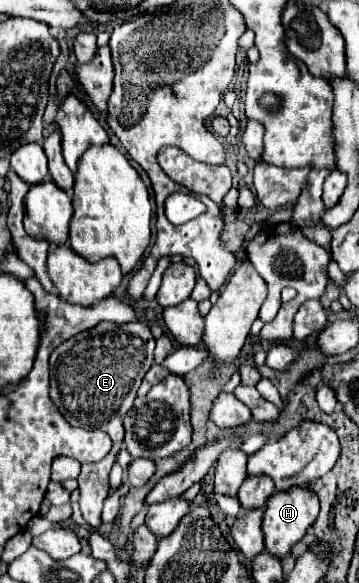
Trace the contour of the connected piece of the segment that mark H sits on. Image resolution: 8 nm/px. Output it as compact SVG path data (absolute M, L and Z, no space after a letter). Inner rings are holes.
M290 487L288 491L276 491L270 495L264 511L264 543L266 551L278 557L284 557L292 551L292 547L306 535L306 529L316 521L318 517L318 497L308 487Z

